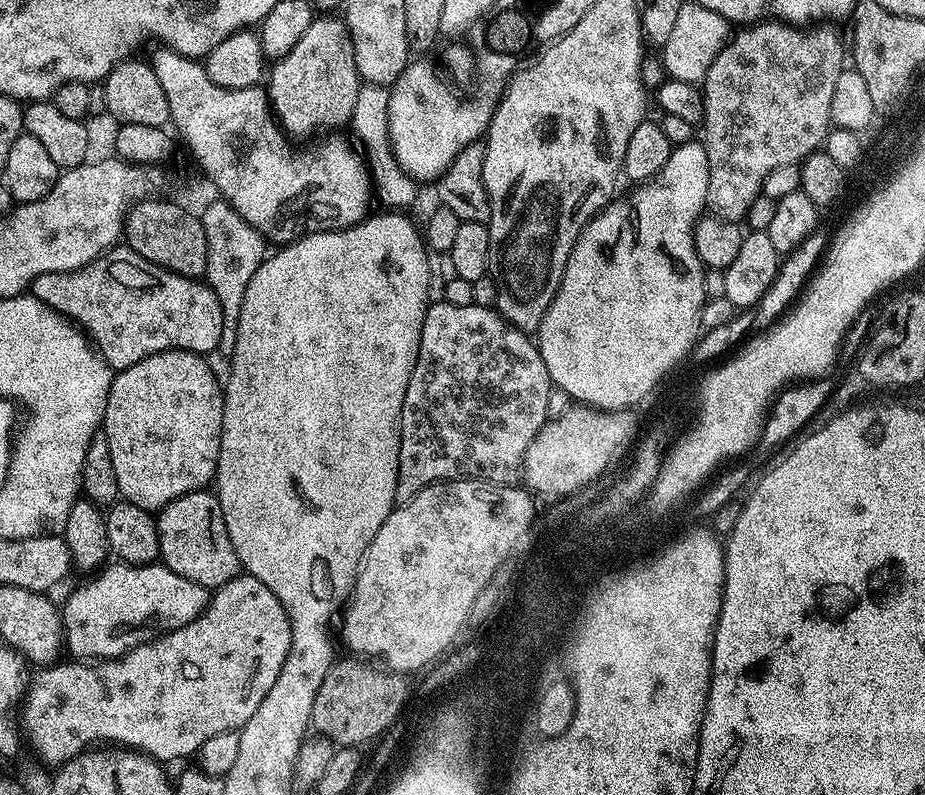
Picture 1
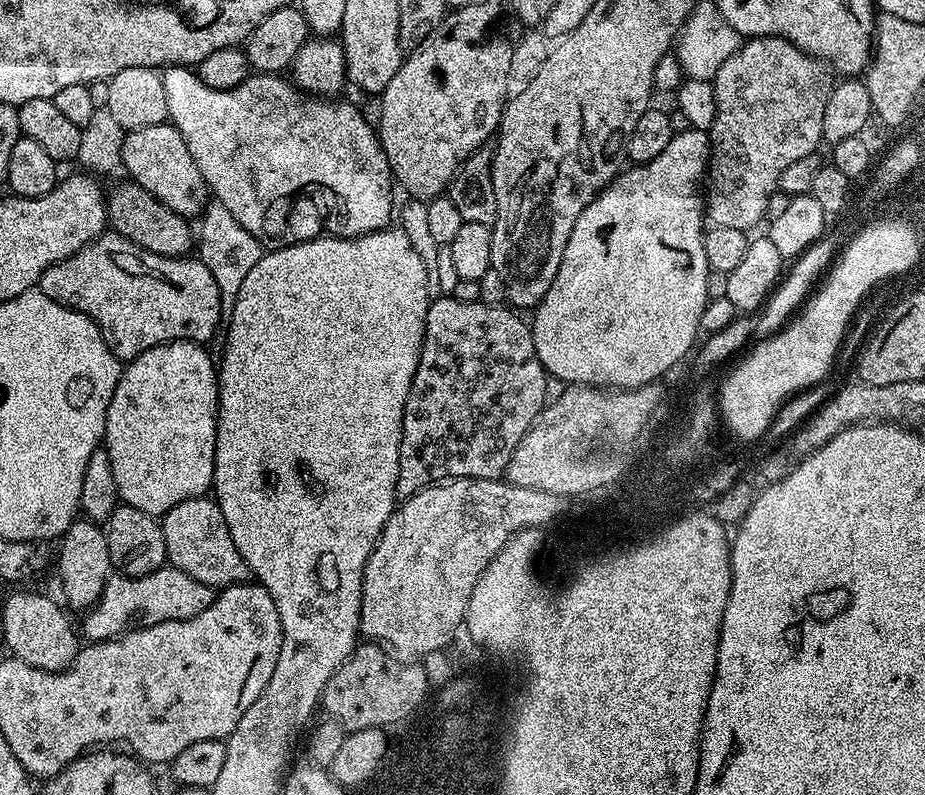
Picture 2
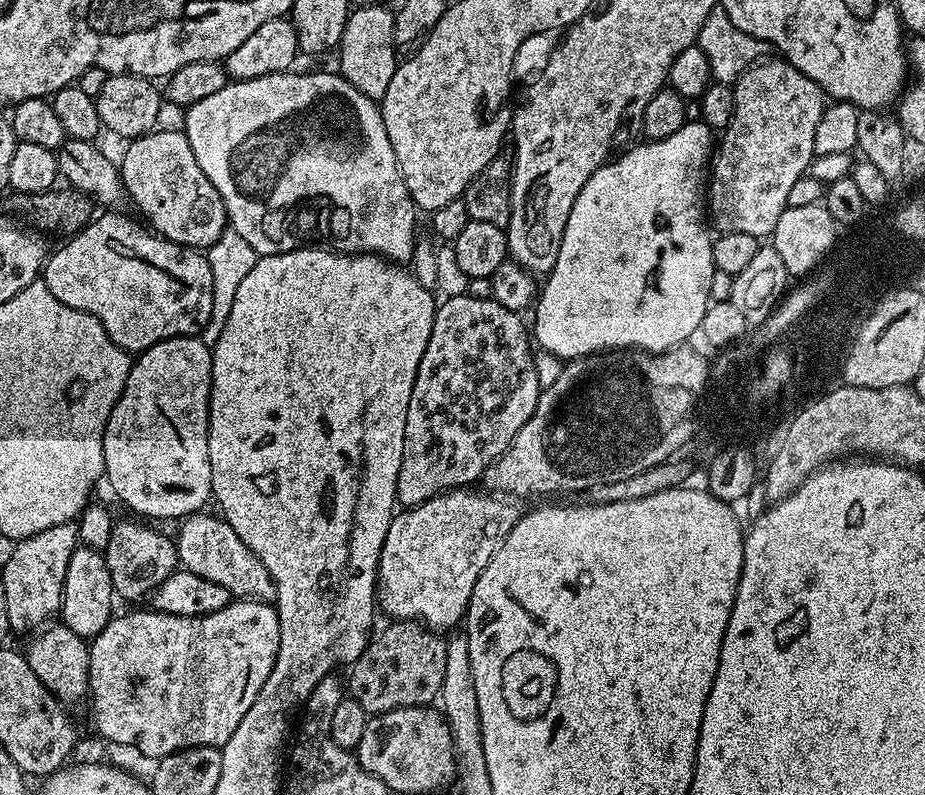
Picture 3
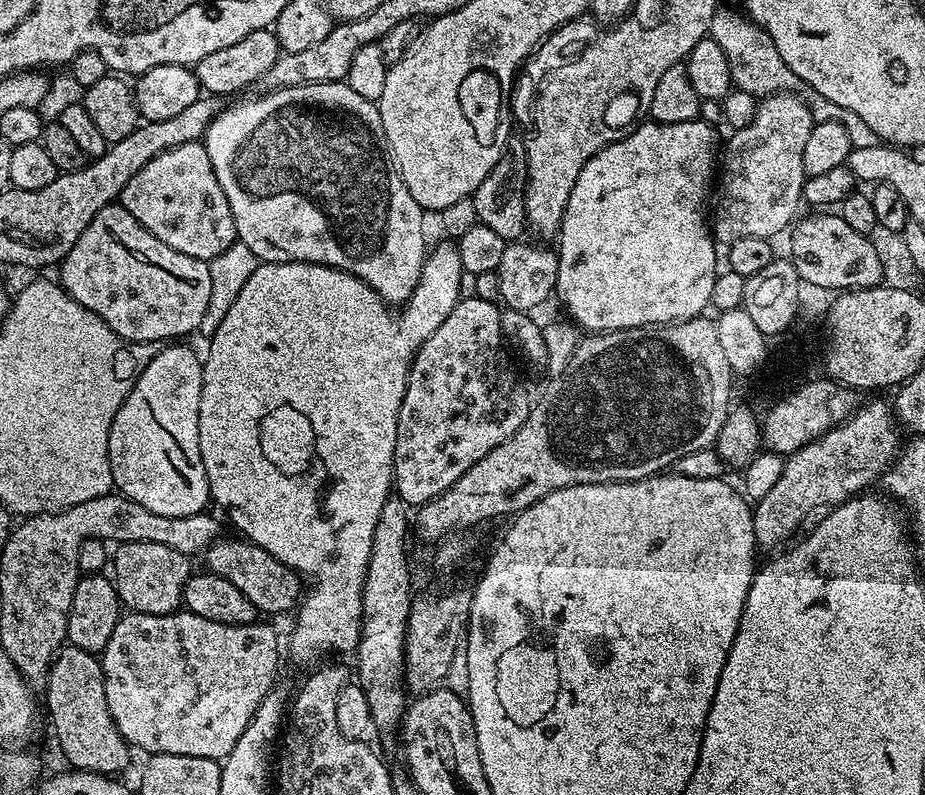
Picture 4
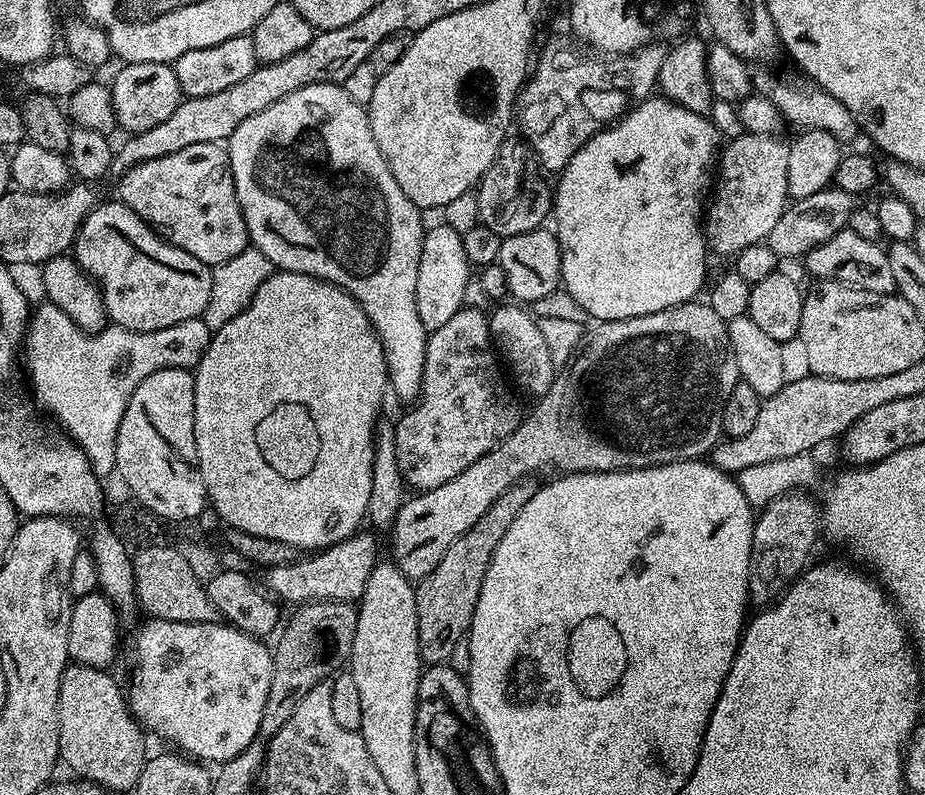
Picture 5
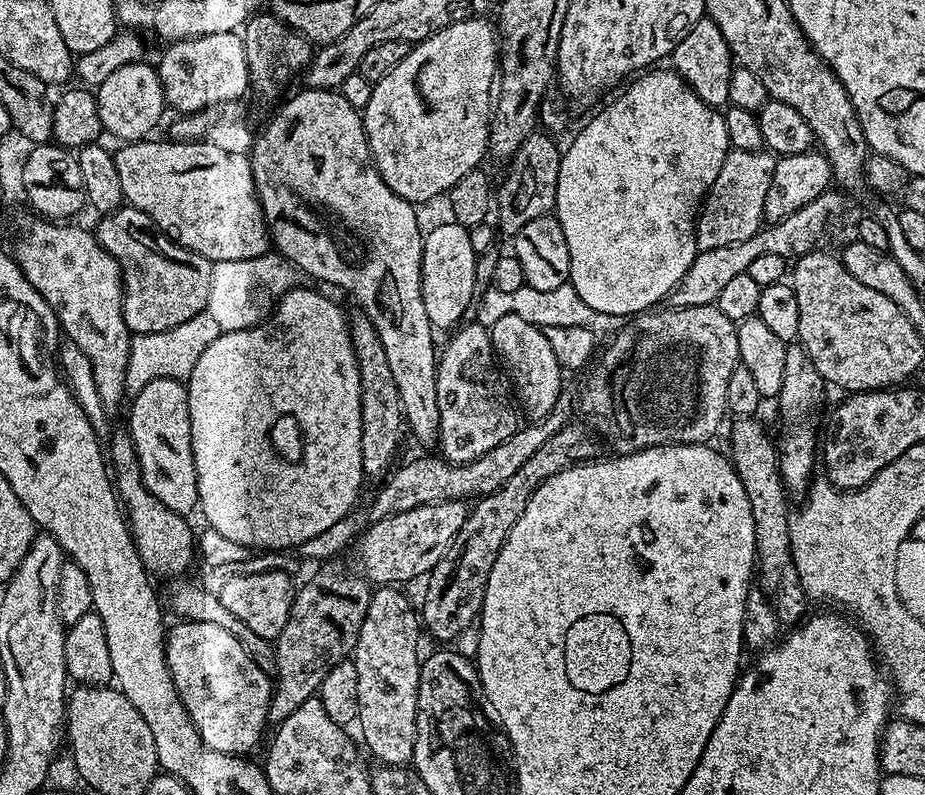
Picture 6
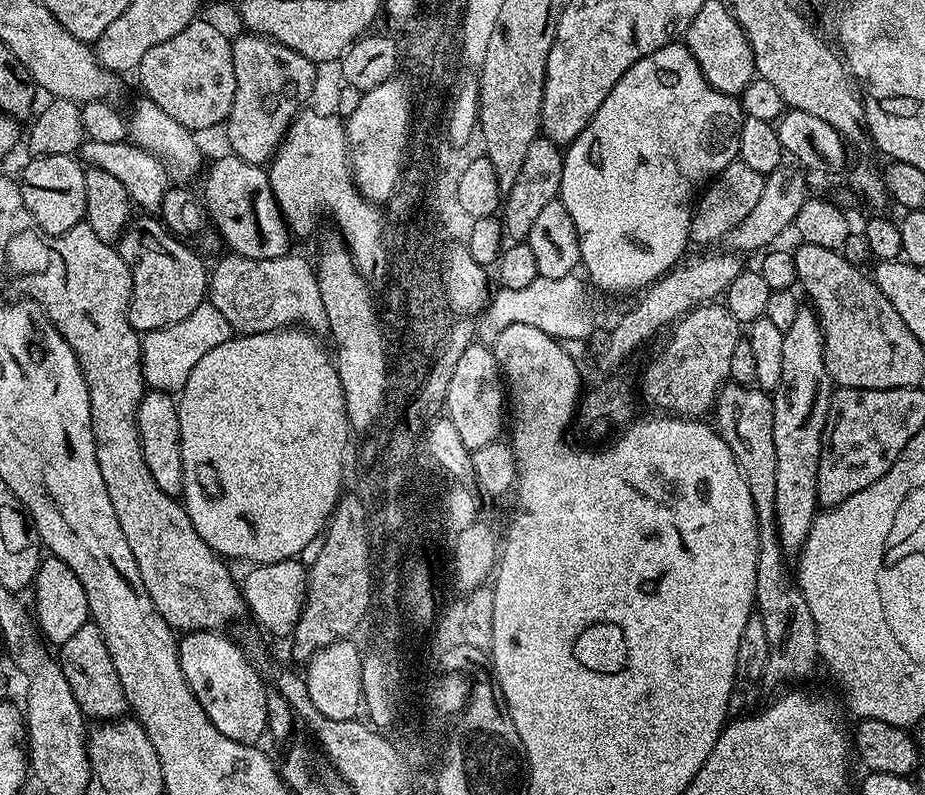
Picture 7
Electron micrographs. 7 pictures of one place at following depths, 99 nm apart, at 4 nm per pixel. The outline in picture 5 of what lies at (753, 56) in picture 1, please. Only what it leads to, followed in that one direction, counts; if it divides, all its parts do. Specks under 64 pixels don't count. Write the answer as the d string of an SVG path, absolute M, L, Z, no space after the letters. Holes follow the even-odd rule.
M745 134L731 137L723 145L718 156L718 175L714 180L714 187L710 192L710 203L706 208L706 215L702 221L704 226L704 241L708 243L709 253L720 256L735 257L737 252L746 250L746 246L766 241L767 235L778 223L778 218L790 204L788 194L788 173L790 150L785 141L780 141L779 135L759 136Z

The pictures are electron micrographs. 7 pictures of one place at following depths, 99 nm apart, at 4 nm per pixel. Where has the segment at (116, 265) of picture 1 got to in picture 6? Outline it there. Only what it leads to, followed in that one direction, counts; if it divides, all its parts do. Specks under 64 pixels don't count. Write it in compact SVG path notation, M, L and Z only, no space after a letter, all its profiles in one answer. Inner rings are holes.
M121 206L114 212L99 217L100 225L94 228L94 235L103 248L118 262L120 273L124 275L124 321L129 333L158 334L182 322L190 322L194 314L205 311L210 298L210 274L213 261L202 254L194 254L165 236L159 228L153 226L151 218L142 214L142 210L131 206Z

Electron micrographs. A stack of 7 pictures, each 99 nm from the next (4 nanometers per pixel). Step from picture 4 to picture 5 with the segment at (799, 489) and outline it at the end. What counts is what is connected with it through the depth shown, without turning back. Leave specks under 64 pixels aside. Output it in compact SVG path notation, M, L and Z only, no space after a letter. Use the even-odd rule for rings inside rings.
M789 490L783 494L773 495L772 499L763 505L764 513L759 513L758 519L752 525L752 549L750 550L750 570L748 571L748 594L753 605L767 606L773 600L780 599L788 585L809 567L808 555L816 544L816 539L822 536L822 508L815 499L812 500L800 490Z

